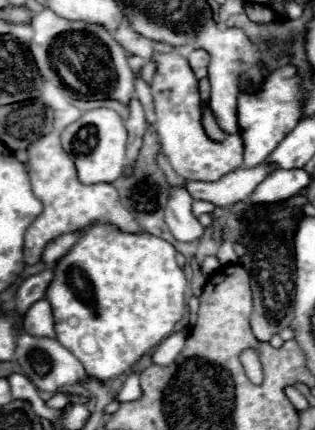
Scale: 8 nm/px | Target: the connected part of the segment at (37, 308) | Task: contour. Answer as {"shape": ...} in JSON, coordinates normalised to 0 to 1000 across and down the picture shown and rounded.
{"shape":[[[127,698],[102,707],[76,740],[76,772],[83,777],[114,777],[127,786],[171,786],[171,740],[165,740],[165,716],[146,698]]]}

